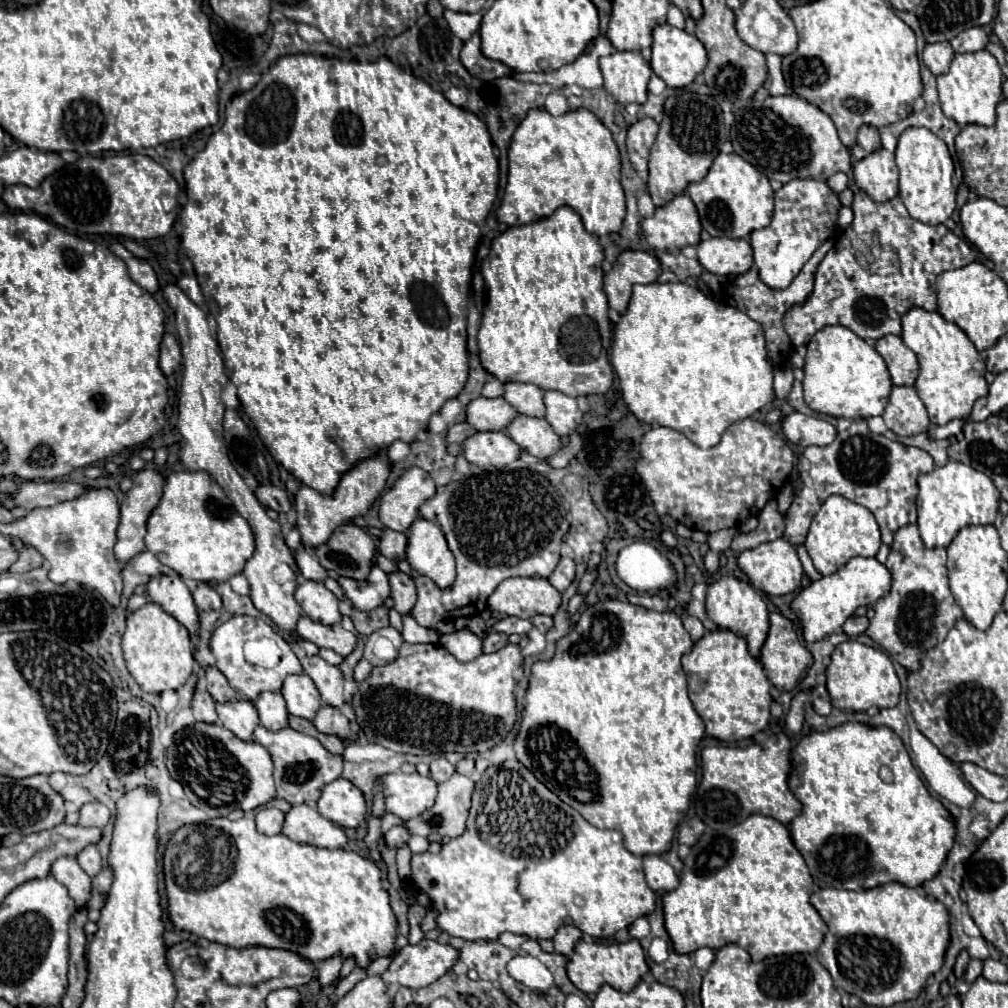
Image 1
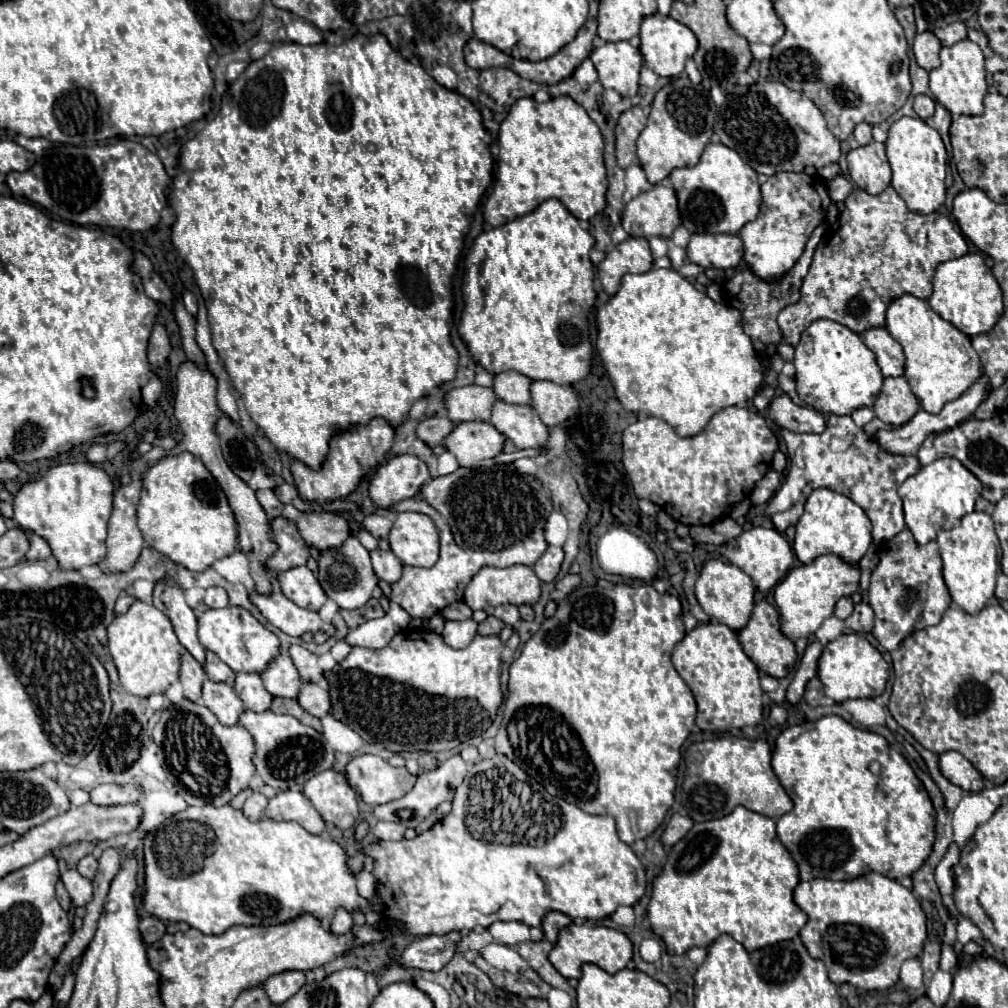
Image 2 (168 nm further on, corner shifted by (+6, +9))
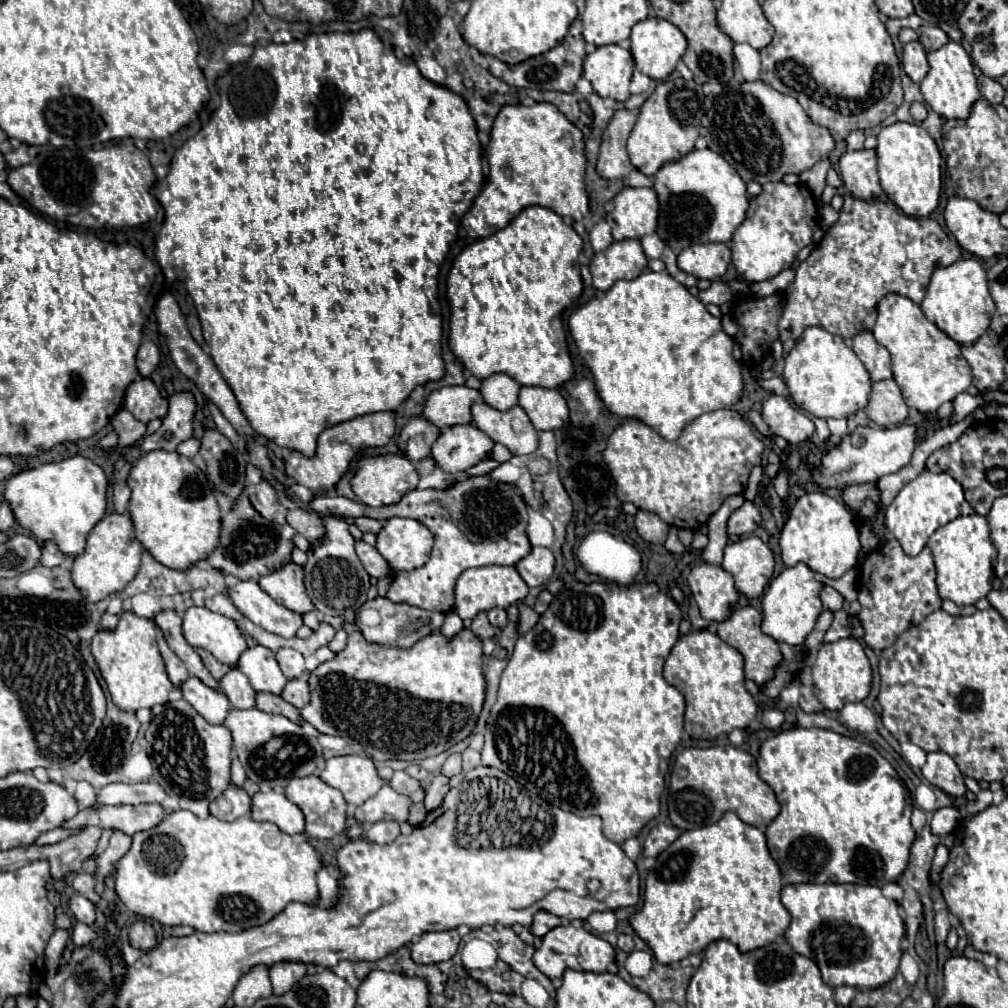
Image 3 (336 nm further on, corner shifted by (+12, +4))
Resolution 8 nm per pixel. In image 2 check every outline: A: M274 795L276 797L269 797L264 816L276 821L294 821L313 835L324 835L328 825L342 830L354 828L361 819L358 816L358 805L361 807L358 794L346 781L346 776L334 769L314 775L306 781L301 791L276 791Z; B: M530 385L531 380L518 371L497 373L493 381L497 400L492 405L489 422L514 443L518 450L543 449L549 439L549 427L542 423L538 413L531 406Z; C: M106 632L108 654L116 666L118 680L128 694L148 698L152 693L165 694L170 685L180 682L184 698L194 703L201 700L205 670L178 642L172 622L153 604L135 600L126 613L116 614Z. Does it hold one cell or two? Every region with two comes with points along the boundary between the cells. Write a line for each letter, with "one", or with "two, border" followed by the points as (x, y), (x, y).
A: two, border (301, 791), (314, 808), (327, 825)
B: two, border (497, 400), (501, 399), (514, 404), (530, 404)
C: two, border (183, 648), (180, 652), (179, 681)

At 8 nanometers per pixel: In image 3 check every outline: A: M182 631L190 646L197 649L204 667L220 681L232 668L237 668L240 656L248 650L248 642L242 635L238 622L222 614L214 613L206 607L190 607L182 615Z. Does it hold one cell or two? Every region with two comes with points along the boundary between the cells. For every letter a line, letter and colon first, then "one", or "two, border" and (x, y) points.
A: two, border (197, 649), (199, 647), (207, 649), (220, 662), (231, 668)

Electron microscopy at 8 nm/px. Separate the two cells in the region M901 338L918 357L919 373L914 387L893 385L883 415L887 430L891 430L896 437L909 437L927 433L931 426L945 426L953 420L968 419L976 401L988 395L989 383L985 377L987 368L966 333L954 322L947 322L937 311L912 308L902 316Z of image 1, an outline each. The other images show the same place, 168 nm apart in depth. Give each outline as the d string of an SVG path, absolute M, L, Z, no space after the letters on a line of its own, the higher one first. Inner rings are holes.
M912 308L902 316L901 338L918 357L919 373L913 388L916 388L918 397L926 406L932 426L945 426L953 420L968 419L976 401L988 395L989 383L985 377L987 368L966 333L954 322L947 322L937 311L928 312L923 308Z
M893 385L883 419L887 430L896 437L927 433L932 426L926 406L912 386Z

